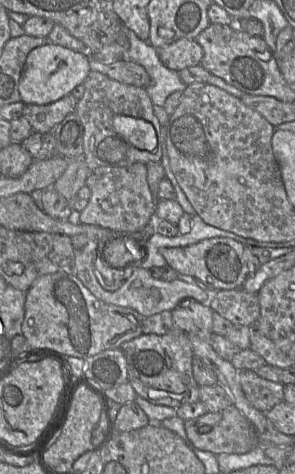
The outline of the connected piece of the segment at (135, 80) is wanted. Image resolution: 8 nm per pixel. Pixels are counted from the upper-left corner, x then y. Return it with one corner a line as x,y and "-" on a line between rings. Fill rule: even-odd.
93,58
89,59
91,71
102,73
123,84
146,88
150,84
150,76
141,65
128,61
103,63

